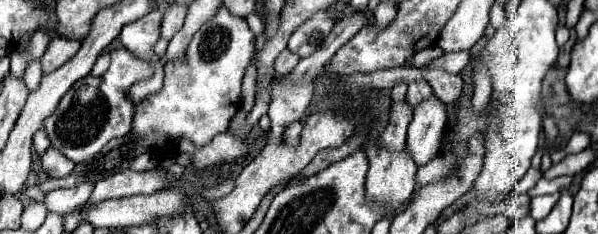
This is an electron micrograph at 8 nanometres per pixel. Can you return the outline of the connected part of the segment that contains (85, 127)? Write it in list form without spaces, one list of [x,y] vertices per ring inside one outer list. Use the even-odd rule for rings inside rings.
[[[125,48],[111,52],[109,70],[95,78],[85,76],[77,80],[69,92],[61,98],[57,110],[45,120],[45,132],[57,150],[61,150],[73,162],[87,162],[111,140],[121,138],[131,132],[133,122],[133,102],[129,98],[129,88],[151,74],[151,66],[127,54]]]

